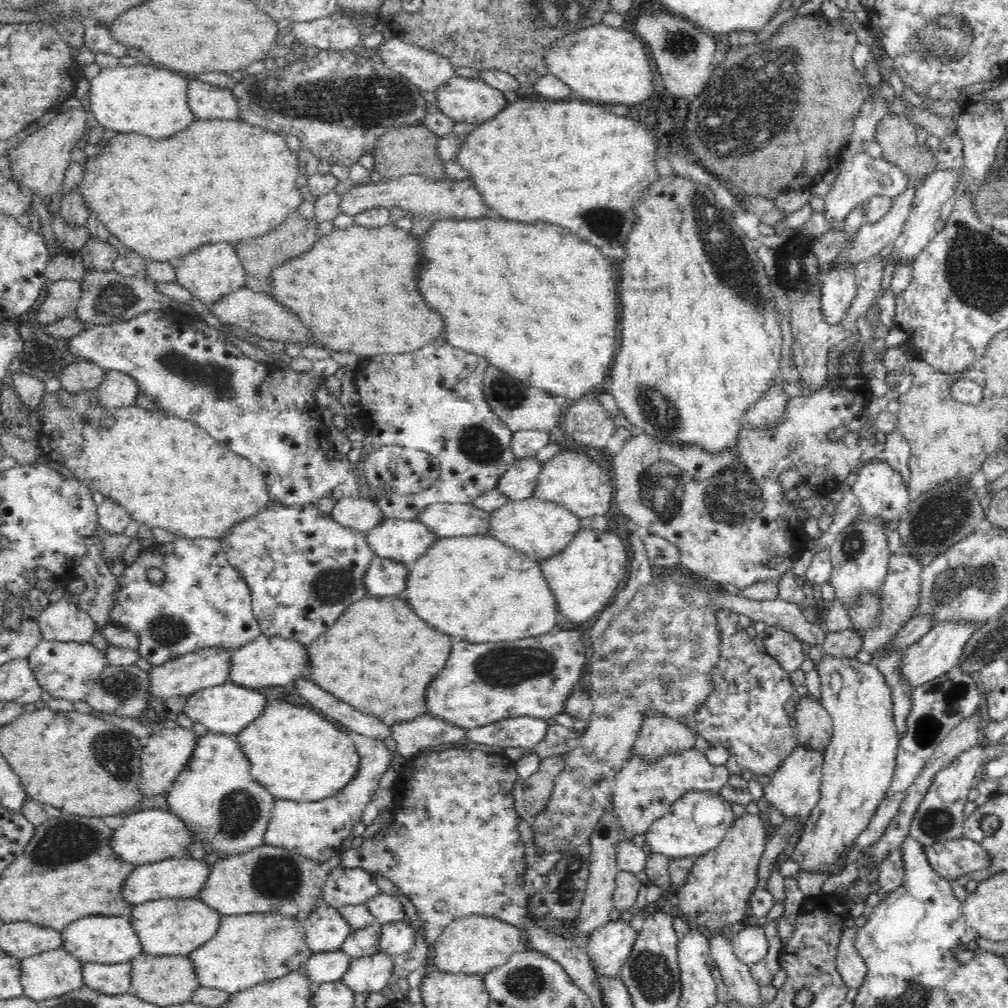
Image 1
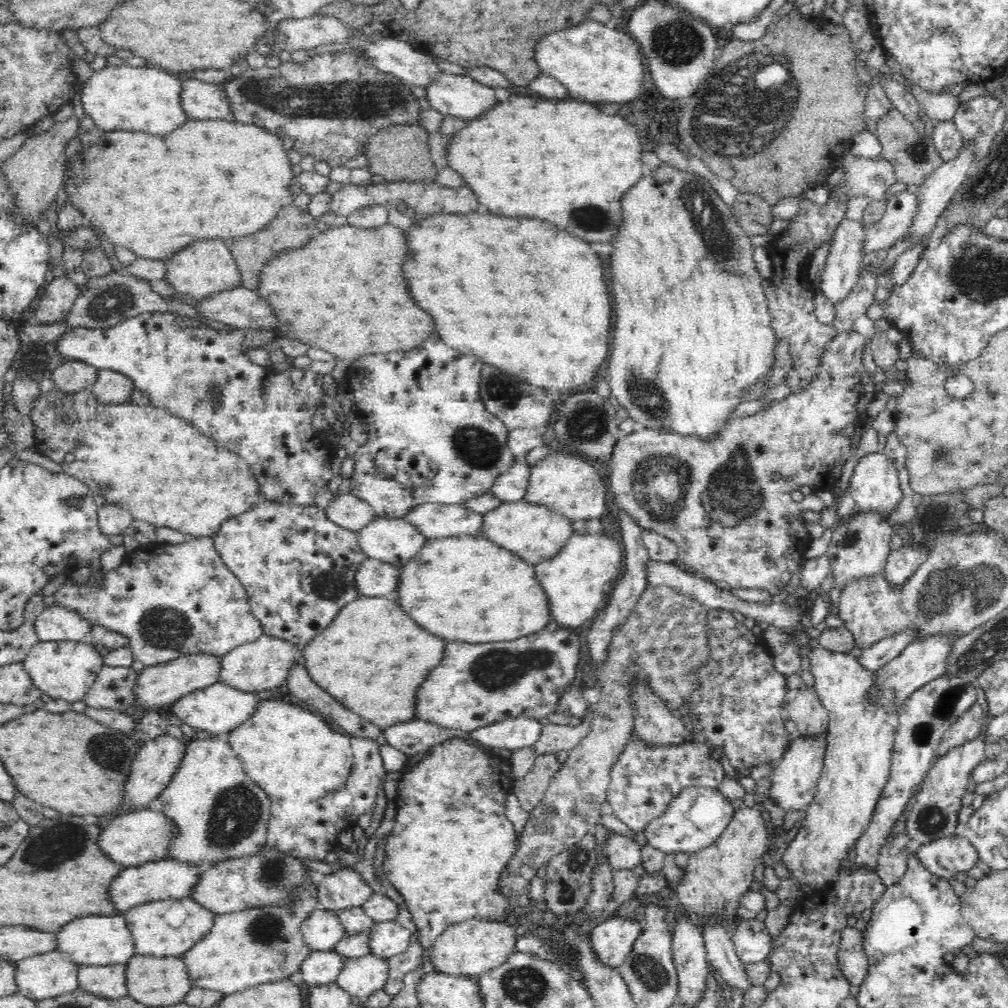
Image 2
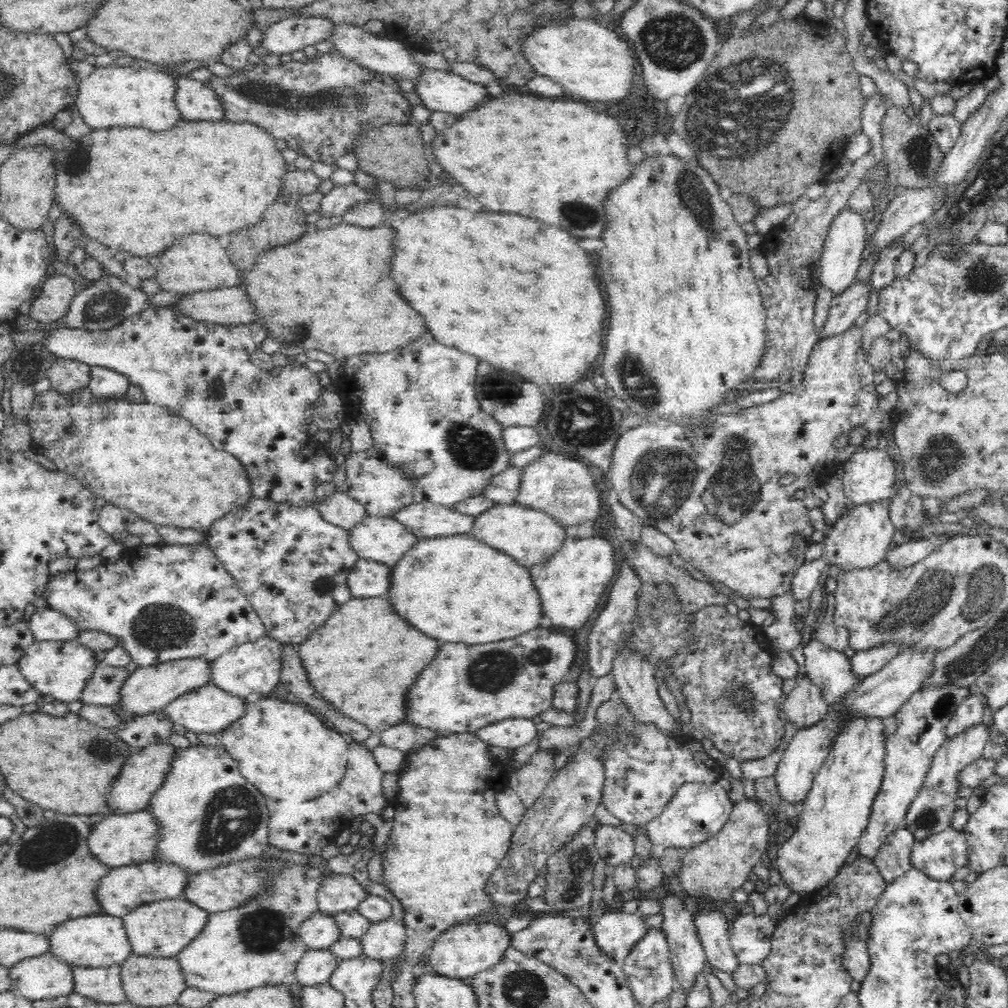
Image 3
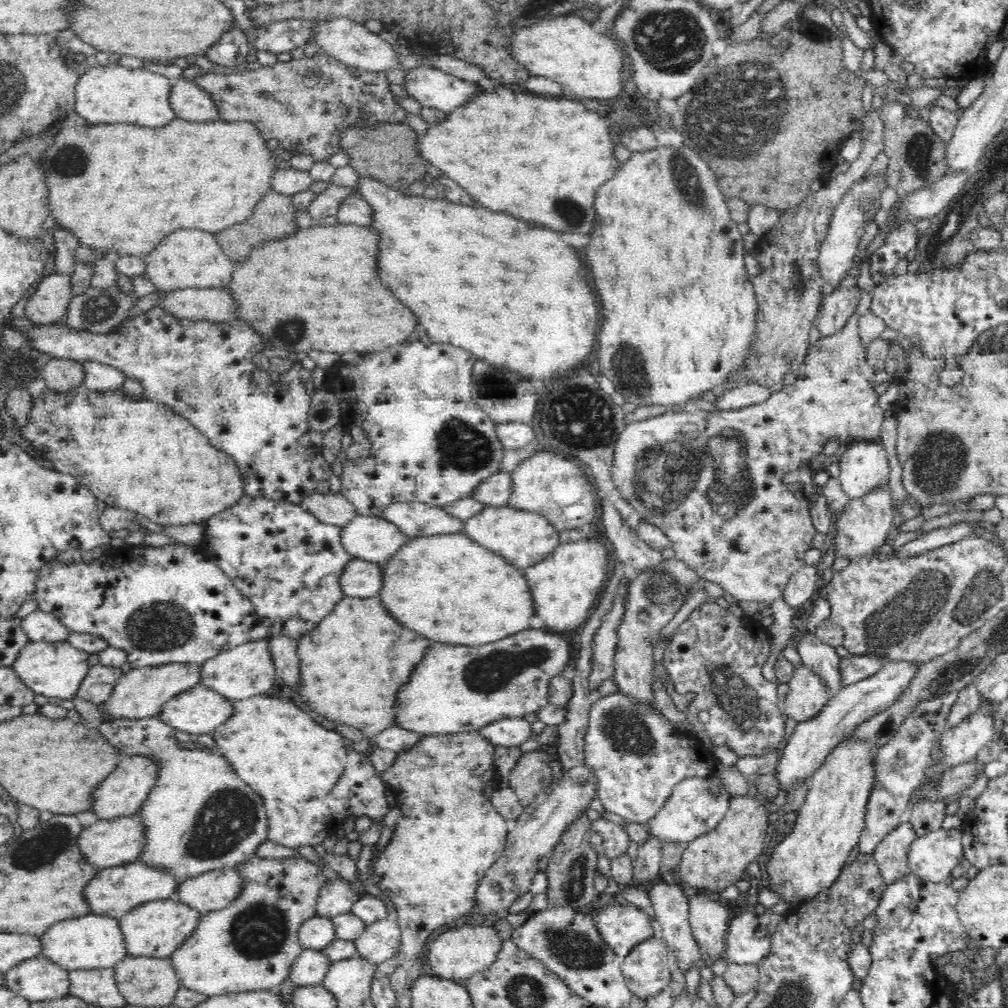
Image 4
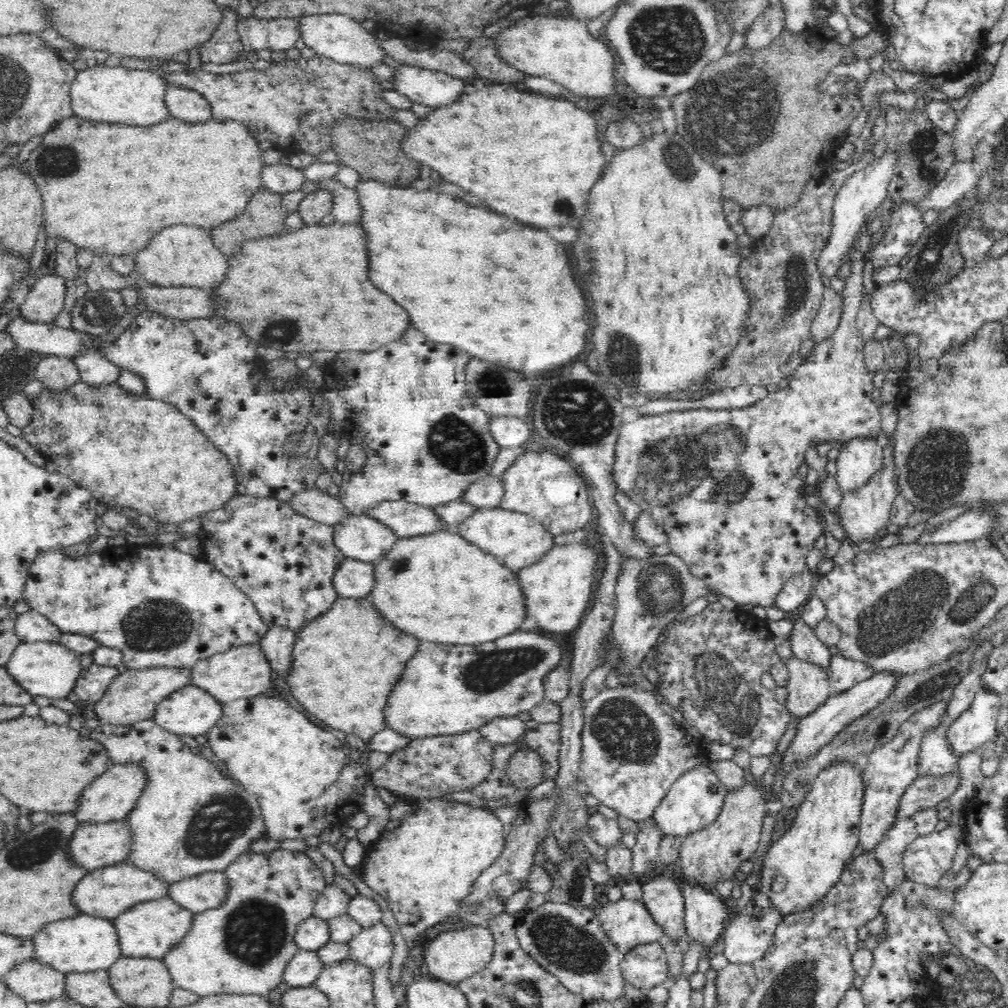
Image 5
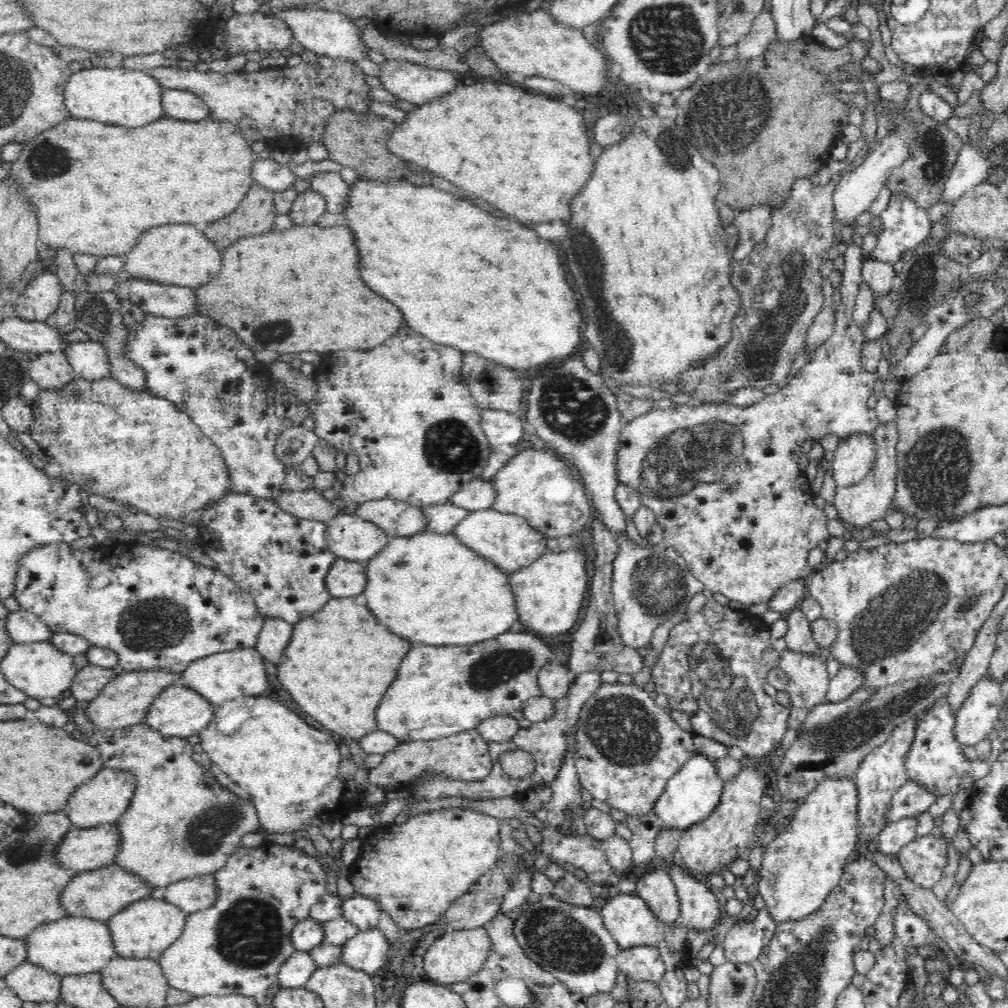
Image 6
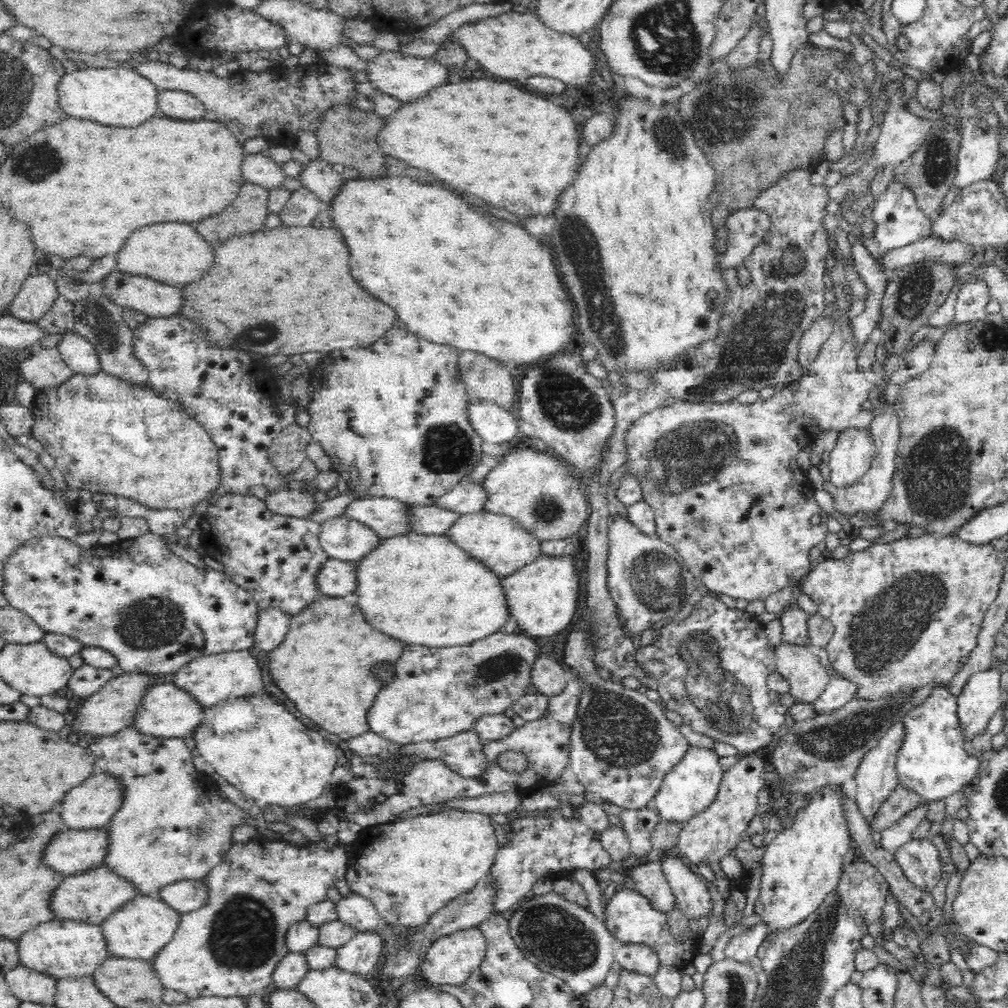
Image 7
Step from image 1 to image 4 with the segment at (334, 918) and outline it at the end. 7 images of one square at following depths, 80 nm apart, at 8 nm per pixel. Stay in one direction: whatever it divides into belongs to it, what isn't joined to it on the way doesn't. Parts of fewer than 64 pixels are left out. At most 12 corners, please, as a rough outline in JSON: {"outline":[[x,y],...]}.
{"outline":[[318,915],[298,932],[304,949],[322,951],[336,939],[332,919]]}

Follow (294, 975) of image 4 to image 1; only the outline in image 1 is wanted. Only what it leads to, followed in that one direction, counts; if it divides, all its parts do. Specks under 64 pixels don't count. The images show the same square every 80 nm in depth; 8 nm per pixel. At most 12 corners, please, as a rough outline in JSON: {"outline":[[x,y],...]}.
{"outline":[[342,949],[313,953],[306,974],[314,988],[344,978],[353,957]]}

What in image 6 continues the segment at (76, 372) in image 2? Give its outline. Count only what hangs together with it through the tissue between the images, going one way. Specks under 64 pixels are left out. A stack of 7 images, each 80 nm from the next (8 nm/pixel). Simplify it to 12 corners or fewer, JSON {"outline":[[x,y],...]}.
{"outline":[[62,352],[39,354],[30,380],[60,389],[77,376]]}

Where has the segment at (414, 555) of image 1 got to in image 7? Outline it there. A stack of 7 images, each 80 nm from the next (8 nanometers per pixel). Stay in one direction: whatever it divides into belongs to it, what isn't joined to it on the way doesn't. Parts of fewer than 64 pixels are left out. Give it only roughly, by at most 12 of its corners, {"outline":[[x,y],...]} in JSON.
{"outline":[[344,514],[322,522],[332,558],[361,561],[383,538]]}

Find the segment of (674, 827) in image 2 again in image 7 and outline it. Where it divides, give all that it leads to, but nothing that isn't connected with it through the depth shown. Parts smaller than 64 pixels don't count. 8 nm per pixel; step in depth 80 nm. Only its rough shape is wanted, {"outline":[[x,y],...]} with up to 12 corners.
{"outline":[[692,746],[655,796],[662,821],[685,825],[717,800],[713,750]]}

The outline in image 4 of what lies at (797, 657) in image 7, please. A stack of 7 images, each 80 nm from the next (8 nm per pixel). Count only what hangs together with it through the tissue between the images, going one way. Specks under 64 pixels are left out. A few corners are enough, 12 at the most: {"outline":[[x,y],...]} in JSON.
{"outline":[[796,664],[785,696],[785,714],[812,721],[829,704],[827,688]]}

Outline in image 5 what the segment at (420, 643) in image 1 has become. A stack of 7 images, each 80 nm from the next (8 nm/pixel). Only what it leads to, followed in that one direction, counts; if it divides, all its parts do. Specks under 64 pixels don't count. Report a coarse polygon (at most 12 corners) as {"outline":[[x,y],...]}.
{"outline":[[369,598],[297,635],[292,694],[369,742],[418,652]]}

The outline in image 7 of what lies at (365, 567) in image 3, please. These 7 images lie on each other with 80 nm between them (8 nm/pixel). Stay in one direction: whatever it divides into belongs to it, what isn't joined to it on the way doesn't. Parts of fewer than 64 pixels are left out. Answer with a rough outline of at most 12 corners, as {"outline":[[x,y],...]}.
{"outline":[[330,557],[318,583],[326,597],[357,592],[357,561]]}

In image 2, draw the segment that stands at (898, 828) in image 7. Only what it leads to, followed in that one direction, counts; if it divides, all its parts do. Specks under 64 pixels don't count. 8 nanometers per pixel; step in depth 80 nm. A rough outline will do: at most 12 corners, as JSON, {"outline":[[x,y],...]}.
{"outline":[[904,832],[885,843],[876,873],[883,885],[898,884],[906,872]]}

